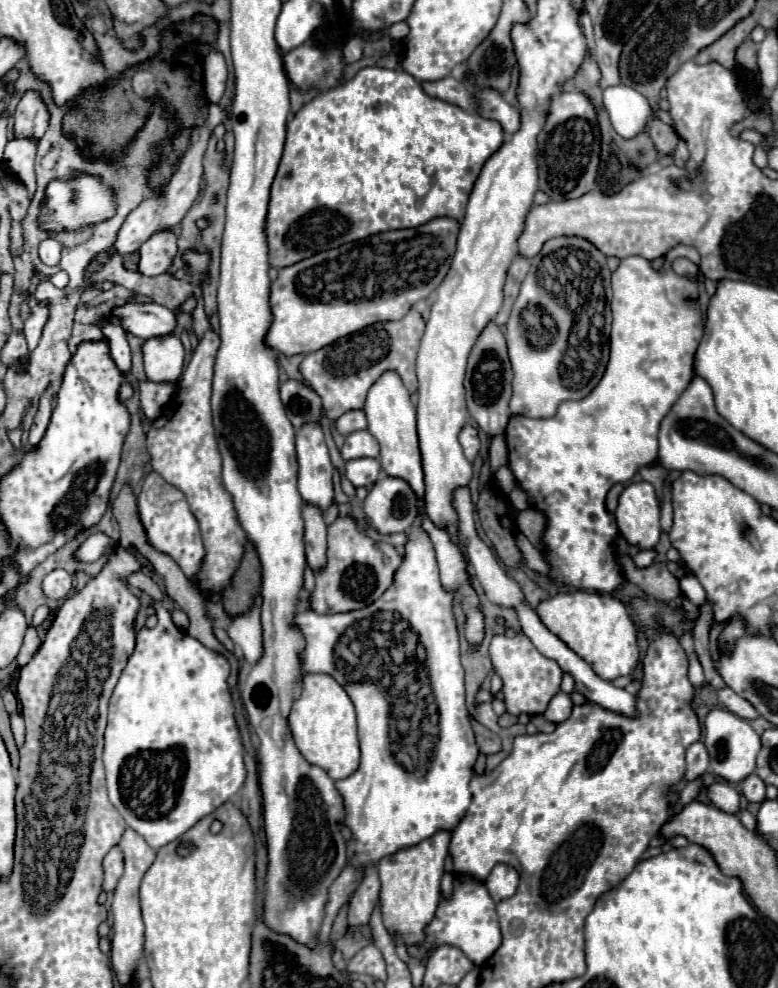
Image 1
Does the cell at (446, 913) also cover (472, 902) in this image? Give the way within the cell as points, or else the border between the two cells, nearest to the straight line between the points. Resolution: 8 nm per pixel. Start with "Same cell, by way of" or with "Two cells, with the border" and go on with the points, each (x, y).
Same cell, by way of (465, 906)

